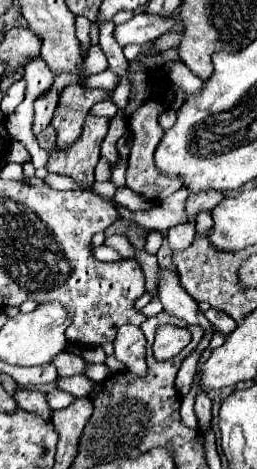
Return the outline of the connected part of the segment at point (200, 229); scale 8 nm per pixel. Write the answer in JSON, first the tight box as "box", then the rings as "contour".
{"box":[196,211,213,236],"contour":[[[202,211],[196,218],[196,236],[200,236],[203,232],[210,229],[213,225],[212,213],[210,211]]]}

